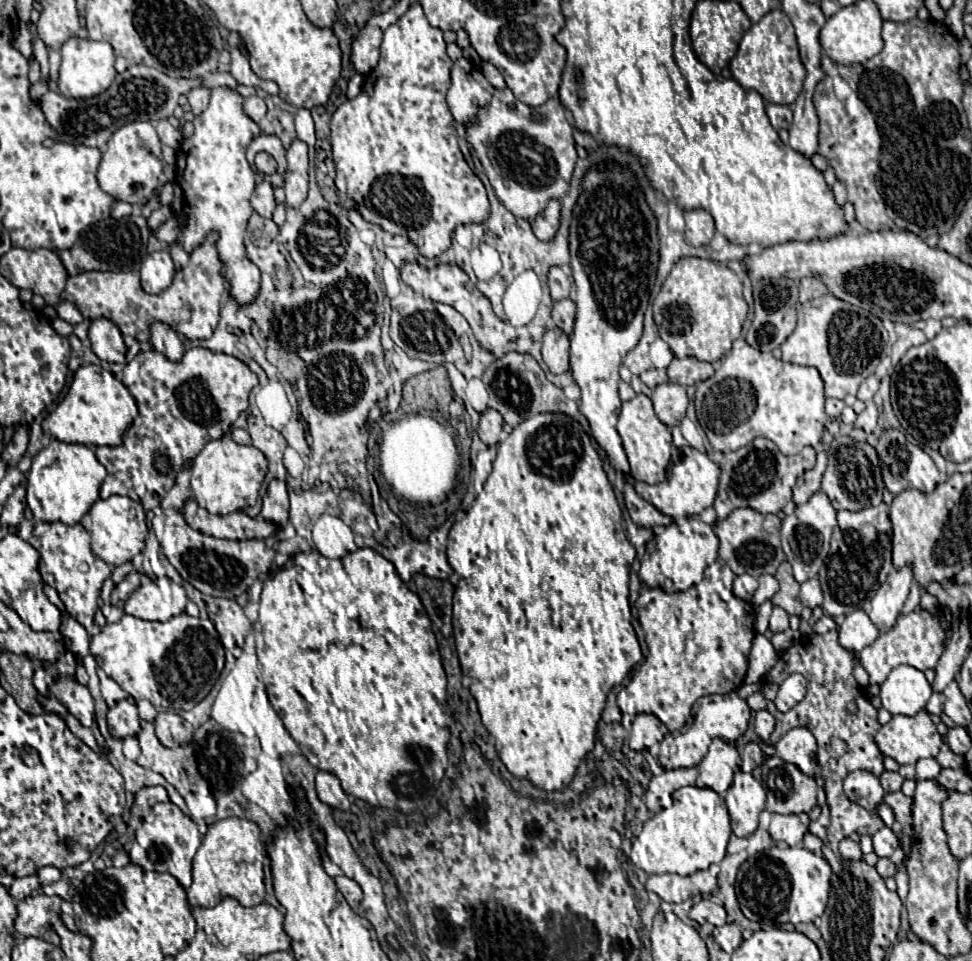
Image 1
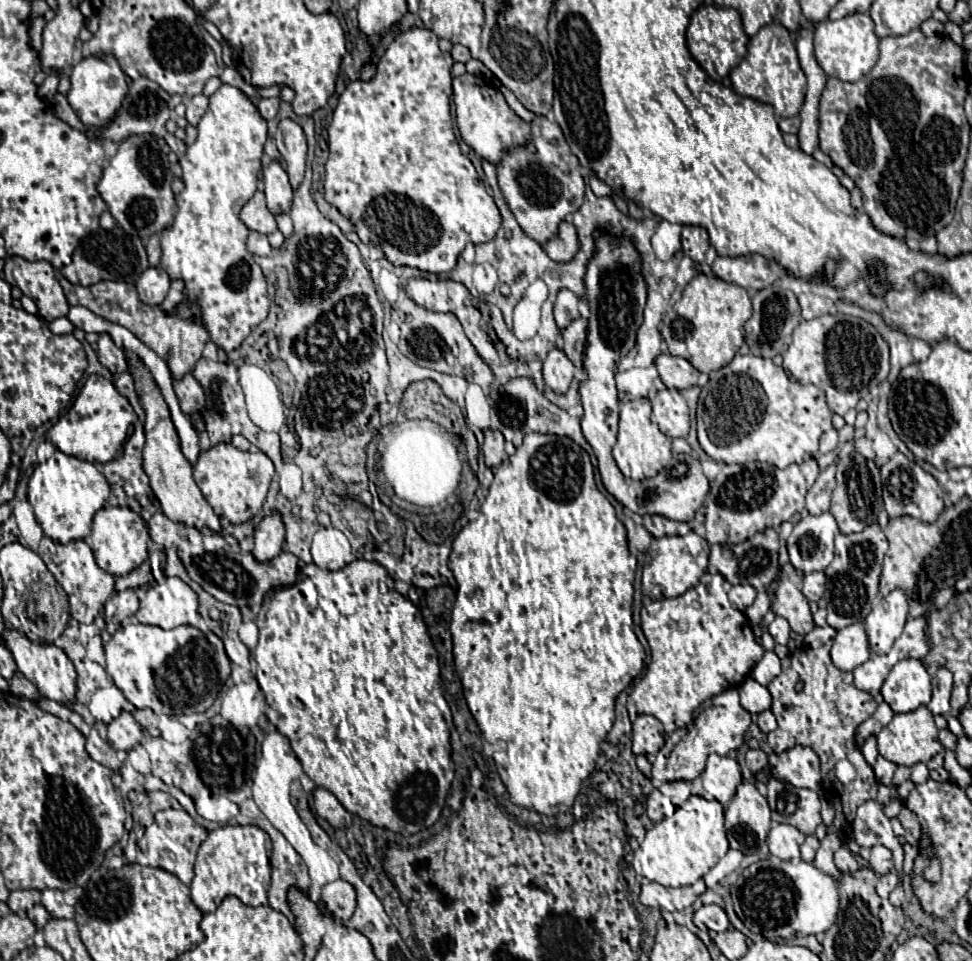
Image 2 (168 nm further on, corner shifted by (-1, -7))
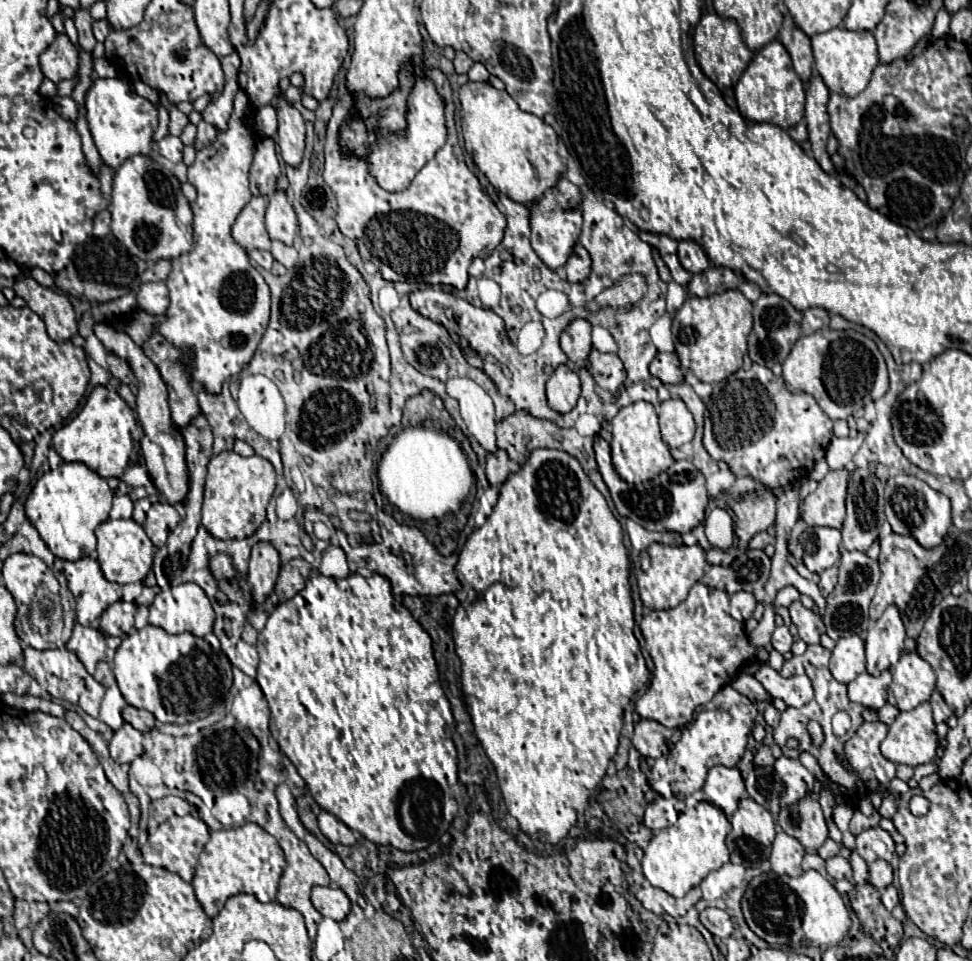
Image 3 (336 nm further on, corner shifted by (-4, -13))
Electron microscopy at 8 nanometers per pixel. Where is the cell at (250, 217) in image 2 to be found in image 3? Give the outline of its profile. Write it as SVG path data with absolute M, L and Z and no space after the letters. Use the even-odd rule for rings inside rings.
M253 197L237 215L231 235L237 245L241 245L245 251L253 249L269 249L271 239L267 235L267 229L263 225L267 203L263 197Z

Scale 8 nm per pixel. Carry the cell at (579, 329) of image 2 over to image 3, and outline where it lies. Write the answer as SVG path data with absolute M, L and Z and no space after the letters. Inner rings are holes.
M593 349L593 353L589 355L587 369L593 373L595 383L601 389L607 389L611 393L615 393L625 383L625 377L627 377L623 361L619 359L619 355L599 353L597 349Z

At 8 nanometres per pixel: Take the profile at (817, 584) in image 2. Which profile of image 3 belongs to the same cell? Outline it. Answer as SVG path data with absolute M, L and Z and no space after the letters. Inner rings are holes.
M831 567L831 569L826 569L821 574L821 581L819 581L819 589L821 589L821 593L823 593L823 597L827 597L831 591L833 591L833 587L837 584L838 579L838 568Z

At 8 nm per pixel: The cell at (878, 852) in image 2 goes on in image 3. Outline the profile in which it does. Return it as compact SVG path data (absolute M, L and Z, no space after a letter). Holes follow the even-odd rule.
M875 861L873 865L869 865L869 883L873 887L883 891L887 885L891 885L891 881L893 881L893 869L887 861Z

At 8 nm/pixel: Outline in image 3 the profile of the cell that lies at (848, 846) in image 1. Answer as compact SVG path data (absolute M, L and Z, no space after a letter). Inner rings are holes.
M841 855L837 857L831 857L825 861L825 871L831 879L851 879L853 877L853 871L851 871L851 865L847 859L843 859Z

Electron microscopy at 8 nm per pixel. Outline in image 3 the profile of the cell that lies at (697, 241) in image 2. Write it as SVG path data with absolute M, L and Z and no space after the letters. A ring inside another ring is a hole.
M679 241L677 257L679 257L679 263L689 273L701 273L709 267L709 259L707 259L705 251L695 241Z

